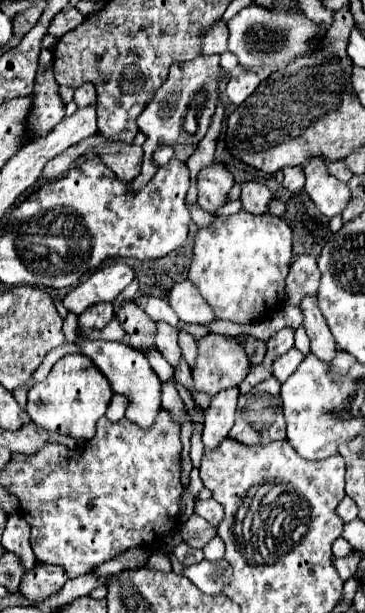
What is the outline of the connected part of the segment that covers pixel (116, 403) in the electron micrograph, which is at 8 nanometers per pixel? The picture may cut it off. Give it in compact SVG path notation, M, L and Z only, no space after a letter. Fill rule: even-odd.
M114 395L110 401L110 407L106 411L108 421L120 421L126 413L126 403L128 403L128 399L122 399L122 395Z

